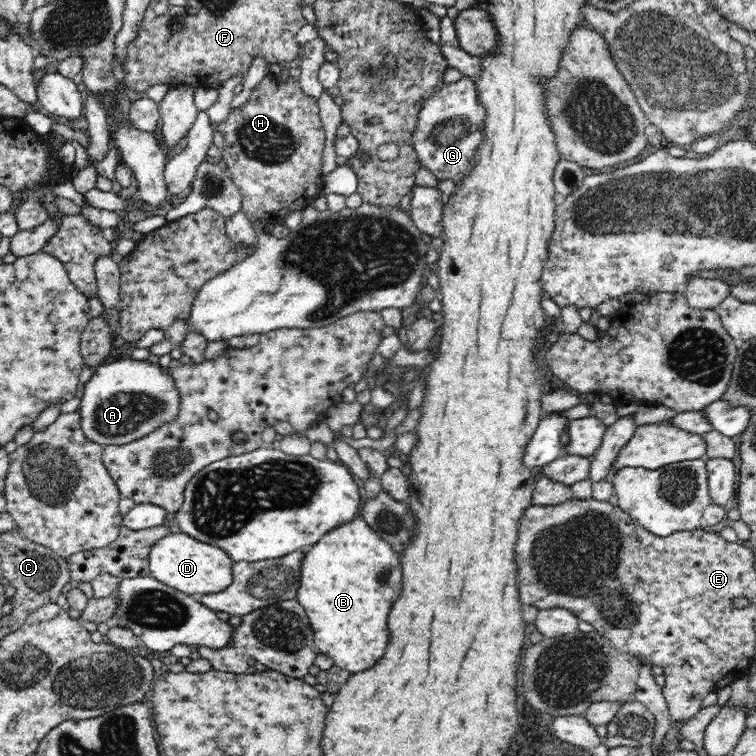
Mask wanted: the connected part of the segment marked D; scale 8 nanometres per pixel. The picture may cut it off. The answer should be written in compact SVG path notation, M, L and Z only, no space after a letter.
M184 532L158 540L149 555L151 577L188 595L205 595L223 591L232 584L235 561L223 549L205 544Z

